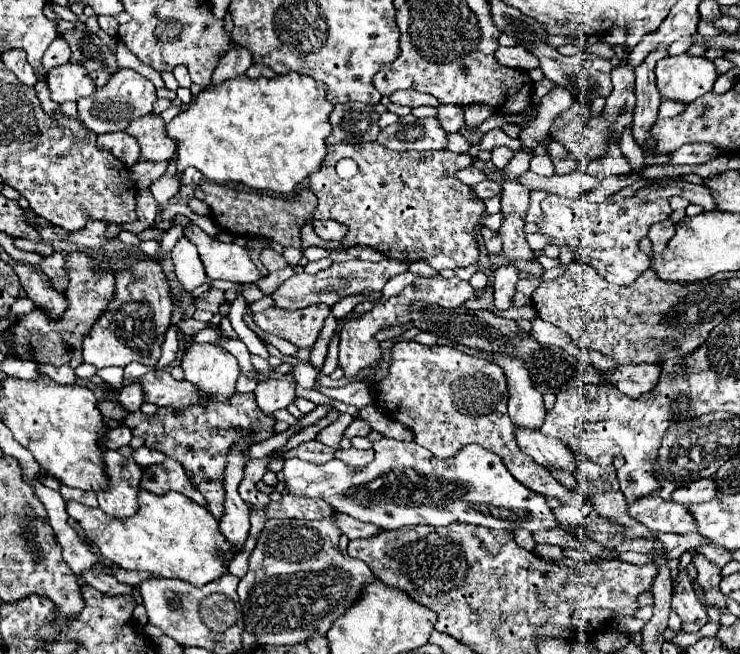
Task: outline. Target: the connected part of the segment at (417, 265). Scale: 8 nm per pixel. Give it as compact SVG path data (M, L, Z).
M415 261L413 263L413 273L417 275L417 277L435 277L435 275L439 275L427 261Z

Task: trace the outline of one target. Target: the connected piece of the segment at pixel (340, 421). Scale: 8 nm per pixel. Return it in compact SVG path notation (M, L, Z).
M339 413L339 417L337 417L331 425L327 425L325 429L319 431L317 441L321 441L321 443L325 443L327 447L339 451L339 449L341 449L341 447L339 447L339 441L343 439L343 431L351 425L351 421L353 421L351 415L347 415L347 413Z

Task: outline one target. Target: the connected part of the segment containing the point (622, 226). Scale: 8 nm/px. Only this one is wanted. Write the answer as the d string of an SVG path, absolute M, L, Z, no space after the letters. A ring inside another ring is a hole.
M549 195L541 201L543 217L537 221L539 233L551 239L551 245L571 247L575 259L591 265L605 281L615 285L631 285L643 271L651 267L651 257L639 251L639 241L647 235L653 223L671 219L671 207L667 199L637 201L625 199L621 203L589 203L583 199L567 199L559 195ZM595 229L597 235L595 235Z

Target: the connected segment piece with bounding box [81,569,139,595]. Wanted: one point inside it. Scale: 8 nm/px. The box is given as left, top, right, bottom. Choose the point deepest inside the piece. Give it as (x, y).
(107, 584)

